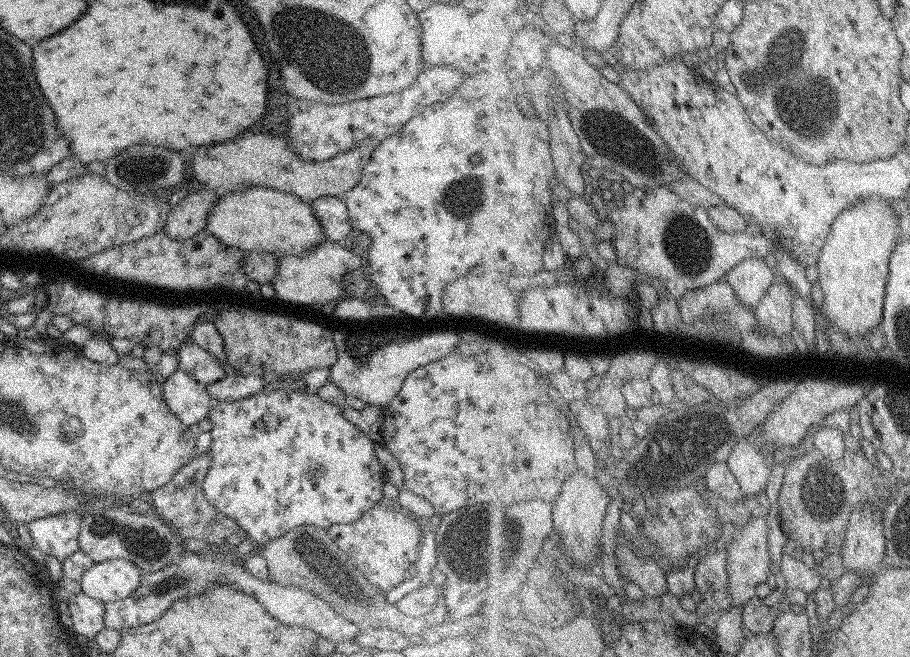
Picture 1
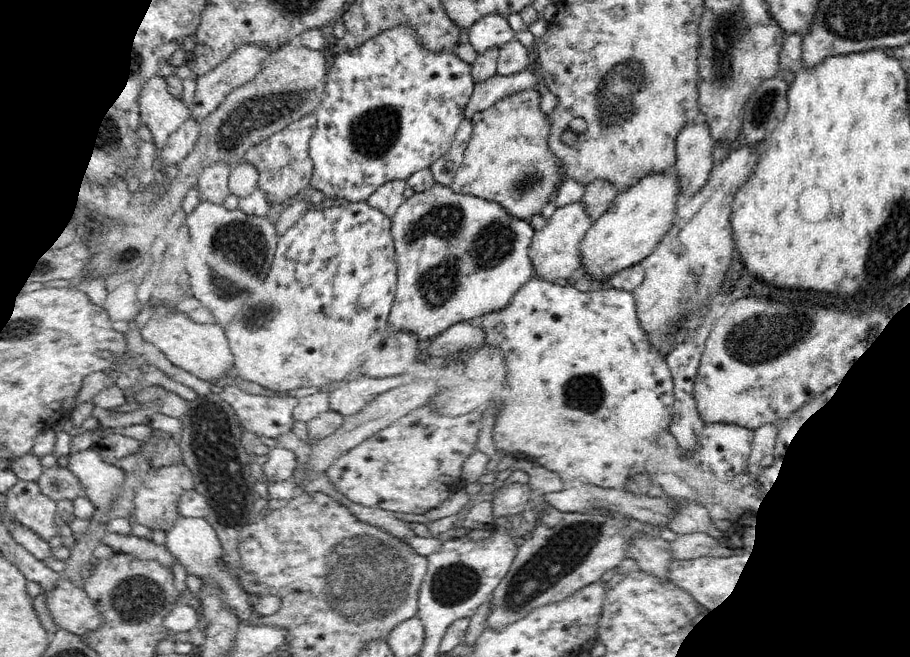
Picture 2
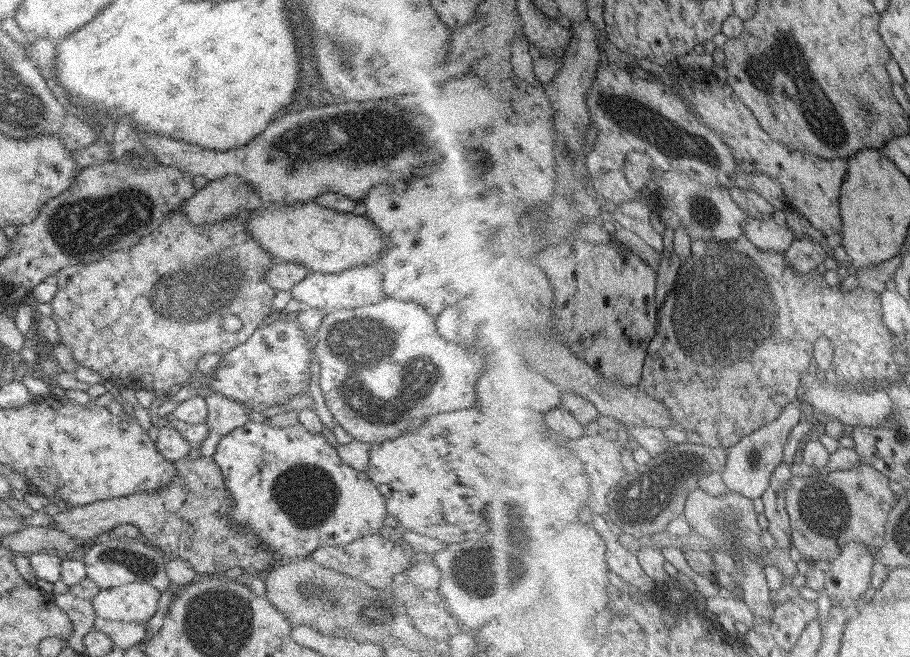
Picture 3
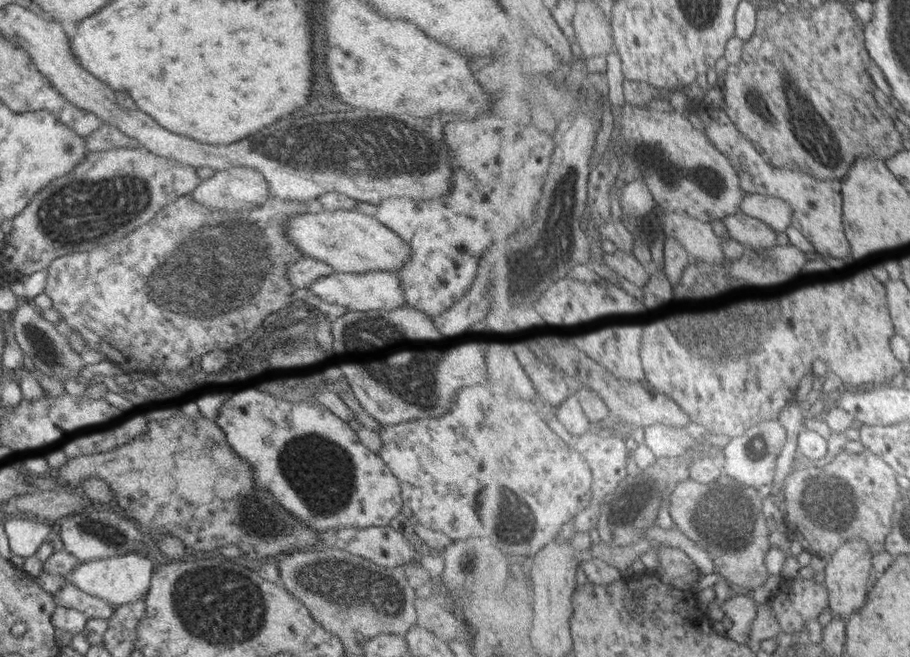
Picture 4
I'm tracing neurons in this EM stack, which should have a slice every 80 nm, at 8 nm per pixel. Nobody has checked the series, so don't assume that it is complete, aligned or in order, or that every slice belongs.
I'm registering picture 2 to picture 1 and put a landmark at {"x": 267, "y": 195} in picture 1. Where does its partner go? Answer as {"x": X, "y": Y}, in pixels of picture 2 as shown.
{"x": 673, "y": 222}

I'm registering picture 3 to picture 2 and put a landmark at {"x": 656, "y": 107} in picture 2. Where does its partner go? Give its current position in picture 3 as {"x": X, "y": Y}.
{"x": 176, "y": 260}

